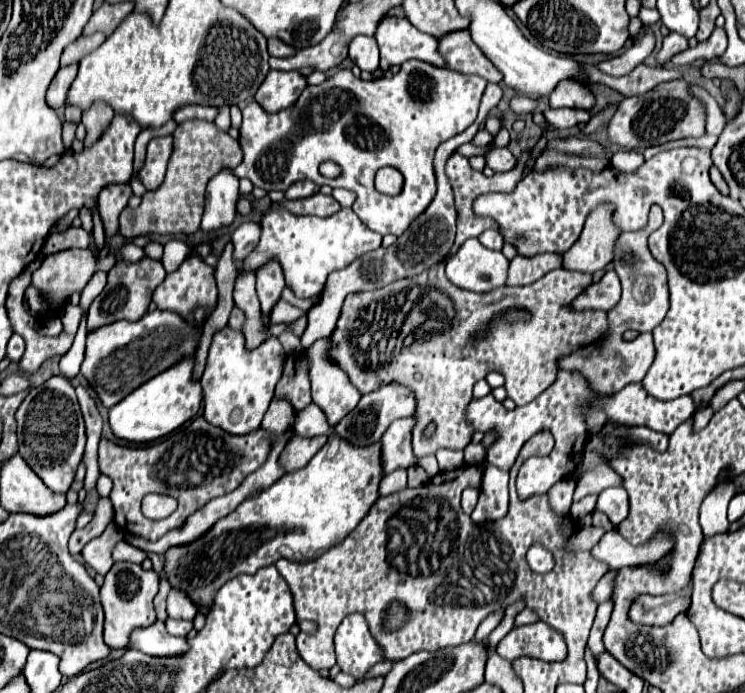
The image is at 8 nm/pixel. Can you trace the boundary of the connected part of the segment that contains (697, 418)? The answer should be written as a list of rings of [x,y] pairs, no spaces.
[[[706,407],[706,409],[702,409],[702,411],[698,411],[696,415],[694,415],[694,433],[698,433],[698,431],[702,431],[706,425],[708,425],[708,421],[712,419],[712,415],[714,415],[714,411],[712,411],[712,407]]]

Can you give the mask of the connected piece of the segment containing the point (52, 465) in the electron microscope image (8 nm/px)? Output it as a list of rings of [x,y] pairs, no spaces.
[[[52,375],[44,385],[30,387],[26,399],[16,411],[16,421],[22,459],[36,471],[36,475],[46,483],[46,487],[50,487],[52,491],[66,493],[82,461],[86,443],[82,413],[70,381],[62,375]]]

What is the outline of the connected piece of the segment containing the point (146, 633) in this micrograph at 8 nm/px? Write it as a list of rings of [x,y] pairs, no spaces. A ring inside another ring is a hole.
[[[156,619],[156,625],[132,631],[130,649],[138,649],[138,651],[142,651],[146,655],[154,655],[154,657],[166,657],[166,655],[186,653],[188,645],[186,645],[184,637],[172,637],[164,629],[164,623]]]

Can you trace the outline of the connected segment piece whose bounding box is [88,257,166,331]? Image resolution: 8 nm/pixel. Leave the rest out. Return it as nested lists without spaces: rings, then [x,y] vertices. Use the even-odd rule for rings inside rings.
[[[142,257],[136,263],[130,263],[124,259],[116,261],[116,265],[108,271],[108,283],[106,283],[104,291],[90,305],[88,331],[102,327],[102,325],[108,325],[108,323],[114,323],[118,319],[138,321],[150,305],[152,291],[164,281],[164,277],[166,277],[166,271],[164,271],[162,263],[156,259],[150,259],[150,257]]]

